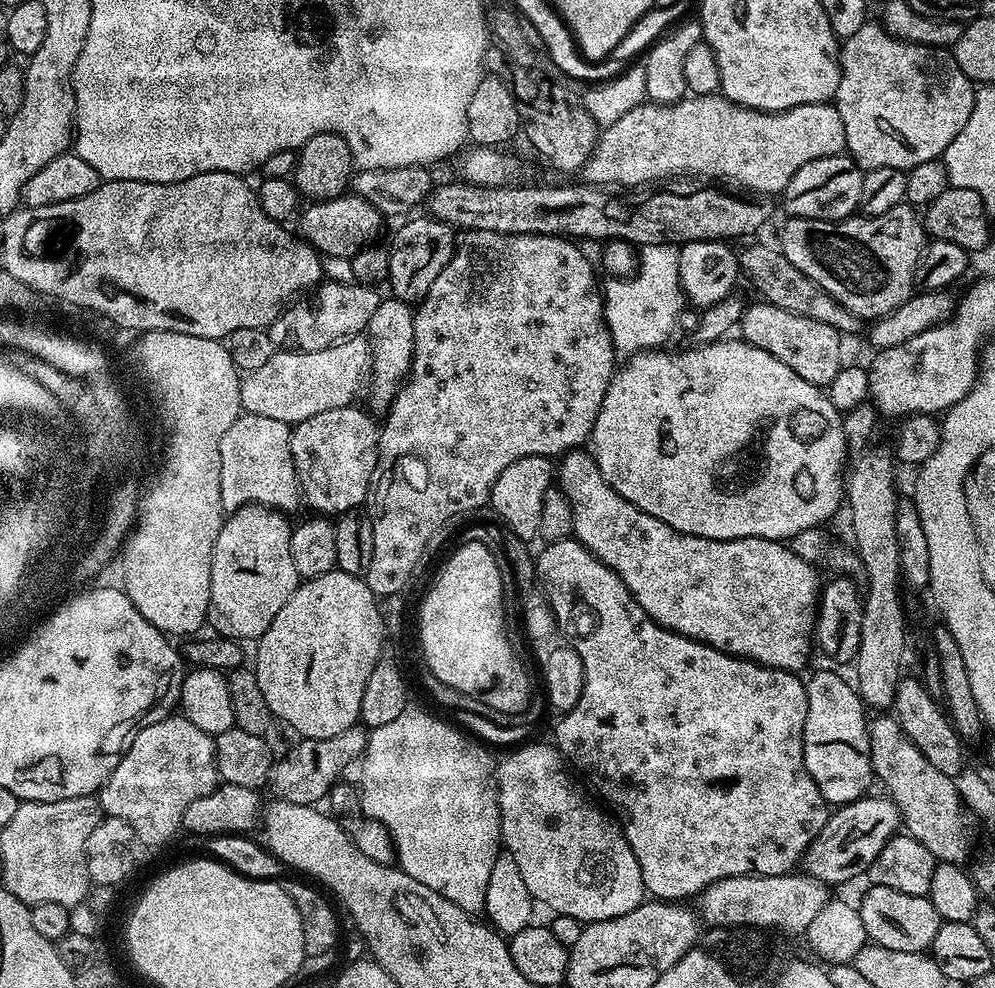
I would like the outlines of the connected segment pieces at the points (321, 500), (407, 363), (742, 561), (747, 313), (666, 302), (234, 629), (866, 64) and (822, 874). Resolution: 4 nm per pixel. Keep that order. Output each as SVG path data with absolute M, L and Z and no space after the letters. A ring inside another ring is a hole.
M356 407L326 410L292 428L292 461L296 463L296 475L303 497L316 507L317 513L350 512L369 499L376 462L380 459L381 425Z
M395 298L381 299L374 318L370 318L366 336L372 345L372 371L368 400L380 410L387 409L401 384L412 370L412 347L414 346L414 308L407 300ZM372 388L372 393L371 392Z
M584 450L564 453L558 464L558 486L572 503L572 531L581 549L591 552L616 574L653 622L691 640L700 640L719 652L735 654L768 668L799 673L800 668L807 666L812 648L814 652L814 609L822 580L816 577L812 569L815 567L794 554L787 543L766 538L711 540L682 534L626 502L602 478L595 459Z
M755 302L743 309L740 322L738 325L739 335L748 344L758 346L762 350L766 350L770 354L774 354L774 358L778 358L778 362L786 362L786 366L790 366L790 370L794 370L794 374L798 374L802 378L806 378L806 382L827 386L834 382L834 374L838 374L838 370L842 366L841 352L839 350L839 338L841 329L836 329L834 323L827 319L815 320L814 318L806 318L794 314L790 310L782 310L778 306L767 302Z
M645 244L639 249L638 252L638 267L633 275L627 278L612 278L608 280L609 284L606 283L602 288L602 295L604 298L604 321L608 323L608 333L612 339L612 345L615 346L617 353L621 357L631 358L638 352L647 352L649 350L659 349L668 339L671 338L672 332L677 331L677 320L679 318L680 311L682 309L682 293L680 290L680 275L678 274L678 251L671 244Z
M248 504L244 508L231 513L225 519L224 525L220 527L218 538L212 547L212 573L210 574L210 602L208 603L208 620L217 628L215 630L221 637L228 637L239 642L247 642L246 640L255 641L270 626L270 622L274 622L274 618L278 618L278 610L282 610L282 606L286 606L286 602L290 598L290 594L294 594L294 590L302 582L298 570L294 570L294 558L290 558L290 538L292 537L293 525L288 524L289 517L285 513L275 508L265 508L263 504Z
M869 22L863 24L854 34L850 34L840 50L840 81L834 97L834 107L842 118L842 126L846 130L846 152L855 160L861 170L870 168L902 168L910 169L922 162L943 157L944 151L955 138L955 135L966 125L975 104L977 89L969 76L962 74L962 66L958 66L955 55L947 47L935 48L930 45L915 44L913 41L900 40L887 31L883 23Z
M865 794L854 802L839 805L829 815L826 826L822 826L814 842L804 851L802 868L807 875L823 884L835 886L867 873L874 858L882 854L882 846L886 846L886 842L897 835L902 824L900 812L891 798L872 795Z

